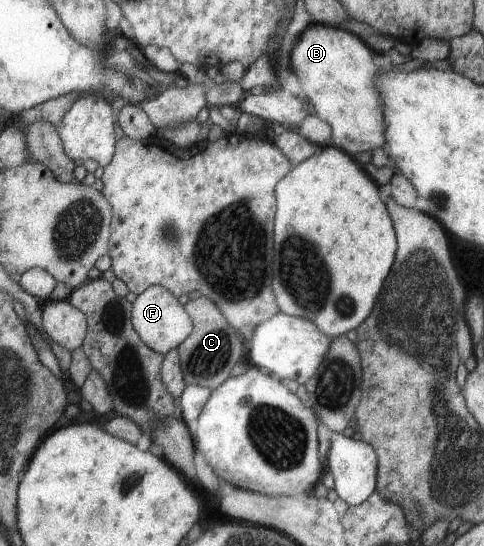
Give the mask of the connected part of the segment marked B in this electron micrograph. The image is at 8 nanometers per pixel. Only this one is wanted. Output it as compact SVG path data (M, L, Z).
M309 23L295 40L289 58L289 65L296 72L301 87L300 95L310 105L312 113L331 127L331 145L357 157L362 151L383 147L385 140L386 122L383 120L383 106L375 86L375 77L380 72L384 73L396 68L404 71L423 69L425 64L422 59L411 58L395 67L376 67L370 59L370 49L356 37L356 34L350 35L349 31L342 31L342 27L312 23Z

